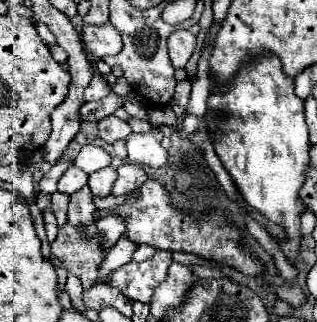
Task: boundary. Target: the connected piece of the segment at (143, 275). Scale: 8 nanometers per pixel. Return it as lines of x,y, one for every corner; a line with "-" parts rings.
157,251
157,255
151,261
143,263
129,261
127,265
113,273
113,287
117,287
129,299
151,303
155,285
163,283
169,265
171,265
169,251

